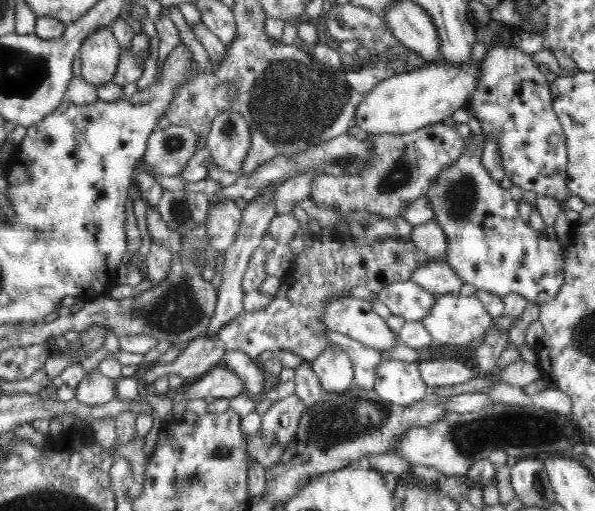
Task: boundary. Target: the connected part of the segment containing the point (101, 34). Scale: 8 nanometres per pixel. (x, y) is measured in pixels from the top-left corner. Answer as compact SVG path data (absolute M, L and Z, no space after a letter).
M109 26L97 29L79 48L78 53L82 61L80 75L95 87L111 82L119 65L121 51L121 46Z

